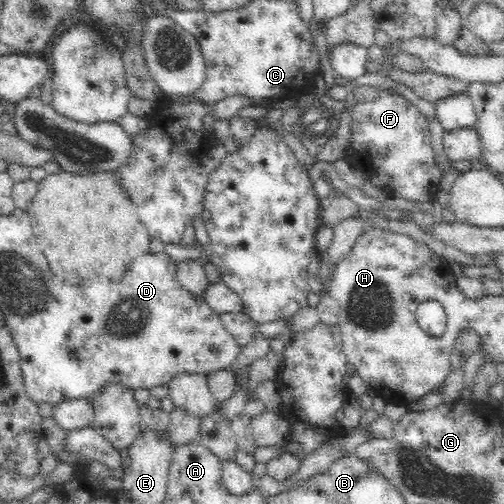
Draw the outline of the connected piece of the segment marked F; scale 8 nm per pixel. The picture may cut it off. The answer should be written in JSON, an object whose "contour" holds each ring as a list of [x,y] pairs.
{"contour":[[[378,90],[378,96],[371,101],[356,103],[351,113],[351,136],[353,141],[347,148],[346,159],[364,174],[374,186],[385,189],[393,196],[400,196],[410,202],[433,200],[440,190],[440,178],[443,173],[435,161],[434,148],[430,144],[430,128],[428,119],[416,105],[404,98],[400,93],[390,90]]]}

